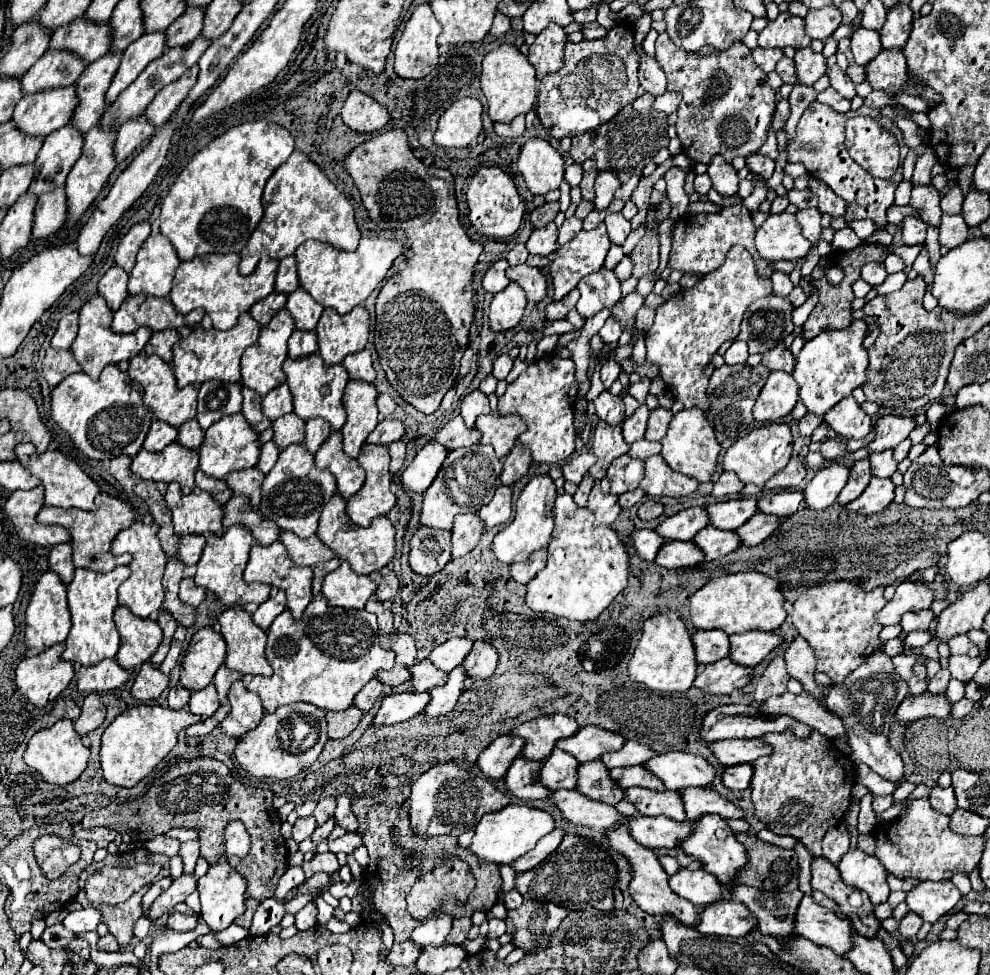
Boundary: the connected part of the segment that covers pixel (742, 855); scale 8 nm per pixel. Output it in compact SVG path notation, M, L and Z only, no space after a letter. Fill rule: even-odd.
M705 815L701 817L699 821L693 823L693 835L687 837L683 843L681 843L681 849L685 853L689 853L691 857L699 859L703 863L703 869L713 873L721 885L725 889L731 889L731 885L735 883L737 879L737 873L741 869L745 869L745 865L749 863L749 857L747 857L747 851L745 847L735 839L735 833L731 831L731 827L727 825L725 819L717 817L717 815ZM723 831L723 833L721 833ZM721 833L721 835L719 835Z

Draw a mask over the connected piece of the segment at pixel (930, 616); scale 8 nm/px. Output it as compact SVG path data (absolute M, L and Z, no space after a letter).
M931 609L927 611L915 611L915 613L905 613L901 627L903 633L911 633L911 631L927 631L929 623L935 619L935 613Z

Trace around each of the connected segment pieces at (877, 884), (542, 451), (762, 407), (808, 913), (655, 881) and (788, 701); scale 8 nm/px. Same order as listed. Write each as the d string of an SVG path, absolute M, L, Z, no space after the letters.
M859 849L847 851L841 863L837 865L841 879L845 885L855 887L859 891L865 891L873 905L885 903L889 897L889 885L887 885L887 869L877 861L877 857L871 857Z
M545 355L529 365L513 383L509 383L505 395L499 399L499 413L517 413L527 419L529 429L519 437L519 443L531 449L533 461L537 463L561 463L575 451L573 401L577 393L577 381L573 375L573 361L557 355Z
M773 371L755 401L753 417L759 423L779 421L793 411L797 399L799 399L799 385L793 379L793 375L785 371Z
M805 895L795 921L797 933L805 939L833 949L837 955L847 955L853 949L853 929L847 917L841 917L813 901L811 895Z
M619 825L619 827L613 827L609 833L607 833L607 841L609 841L609 847L615 849L617 853L625 855L631 865L633 865L633 881L629 885L629 893L631 897L635 899L635 903L649 915L655 915L655 917L665 917L665 915L671 915L671 917L677 917L677 921L681 921L683 925L687 927L697 927L697 915L699 915L699 909L681 899L677 893L671 891L669 887L669 875L665 873L665 869L661 867L655 851L649 851L645 849L643 845L637 845L637 841L631 839L631 835L627 833L627 827L625 825Z
M783 693L783 695L773 695L769 697L761 711L769 713L769 715L789 715L809 727L813 727L815 731L819 731L821 735L833 739L843 735L845 737L845 727L843 721L829 713L825 707L821 707L809 693Z

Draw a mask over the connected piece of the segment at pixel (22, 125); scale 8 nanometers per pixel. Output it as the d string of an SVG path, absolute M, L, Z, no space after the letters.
M75 85L45 89L45 93L25 95L15 107L13 121L27 135L49 135L71 121L77 105Z

